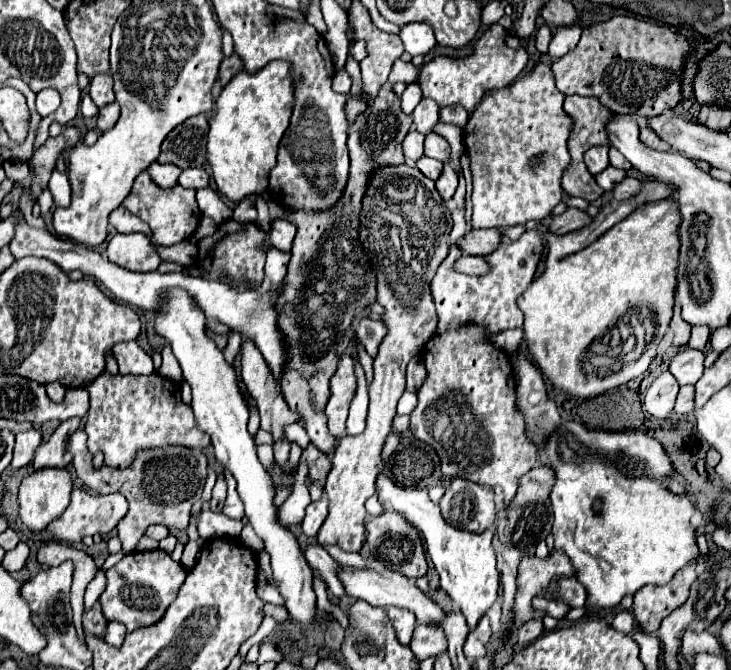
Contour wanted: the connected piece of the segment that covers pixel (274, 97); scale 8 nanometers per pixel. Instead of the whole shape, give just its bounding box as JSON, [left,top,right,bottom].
[207,60,293,202]

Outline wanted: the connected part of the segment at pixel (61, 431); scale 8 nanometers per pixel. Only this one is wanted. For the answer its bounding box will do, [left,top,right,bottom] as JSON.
[33,418,81,468]

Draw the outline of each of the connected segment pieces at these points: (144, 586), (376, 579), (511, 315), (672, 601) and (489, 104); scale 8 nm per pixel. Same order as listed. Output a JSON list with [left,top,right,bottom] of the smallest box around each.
[[99,550,185,632],[339,568,445,628],[411,230,541,506],[633,564,697,634],[465,62,573,228]]

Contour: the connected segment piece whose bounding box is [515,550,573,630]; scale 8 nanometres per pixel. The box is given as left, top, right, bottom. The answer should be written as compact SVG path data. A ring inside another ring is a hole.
M555 550L553 554L549 554L547 560L539 560L535 556L521 560L519 564L519 576L517 576L517 596L515 596L515 630L531 620L537 618L541 614L535 614L531 610L531 598L539 592L543 592L547 598L553 598L547 592L547 586L551 582L553 576L573 576L573 568L571 562L567 560L567 556L559 550ZM555 558L555 560L549 560Z

